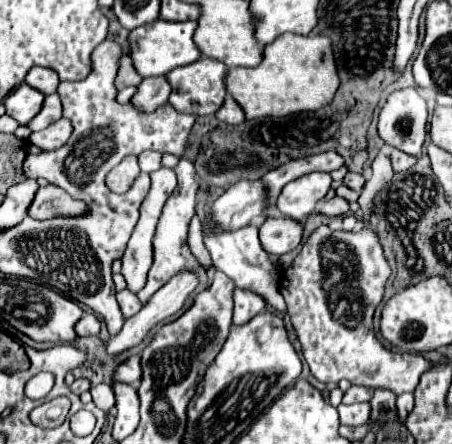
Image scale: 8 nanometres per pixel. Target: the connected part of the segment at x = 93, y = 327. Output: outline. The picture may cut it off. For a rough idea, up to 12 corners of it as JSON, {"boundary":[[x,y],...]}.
{"boundary":[[86,313],[76,323],[76,335],[98,335],[100,321]]}

